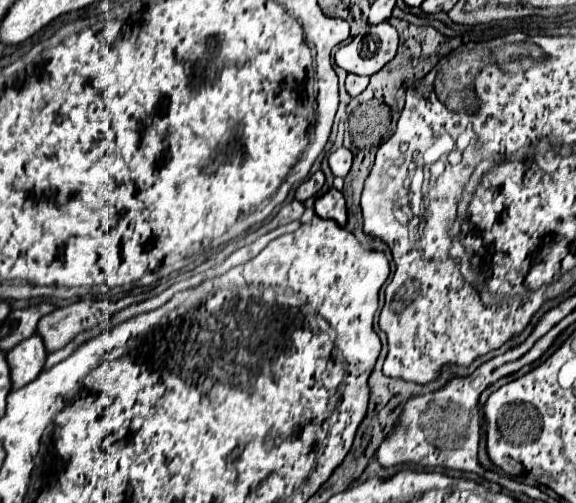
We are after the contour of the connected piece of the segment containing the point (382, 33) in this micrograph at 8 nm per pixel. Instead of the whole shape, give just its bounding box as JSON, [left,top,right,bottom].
[334,23,398,75]

